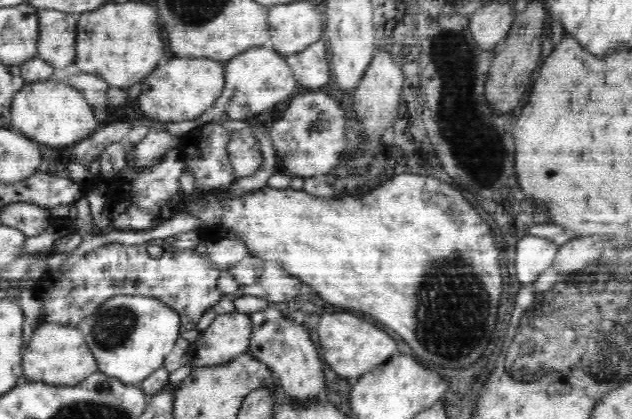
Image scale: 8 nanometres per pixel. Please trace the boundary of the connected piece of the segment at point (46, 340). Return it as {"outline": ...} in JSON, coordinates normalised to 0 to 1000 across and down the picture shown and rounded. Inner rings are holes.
{"outline":[[[66,768],[38,831],[36,895],[43,909],[68,909],[79,919],[120,919],[155,885],[150,852],[122,780]]]}

